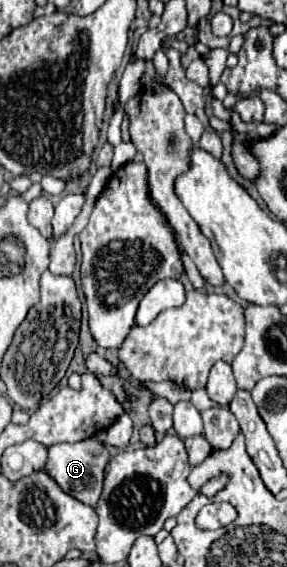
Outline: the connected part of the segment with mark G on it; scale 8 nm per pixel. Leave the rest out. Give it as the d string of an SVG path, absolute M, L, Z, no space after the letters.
M88 438L76 444L54 444L50 446L48 452L48 462L46 462L46 472L60 484L60 488L68 494L72 494L76 500L96 506L100 494L102 494L102 484L104 484L104 470L110 460L108 450L104 448L102 442Z

